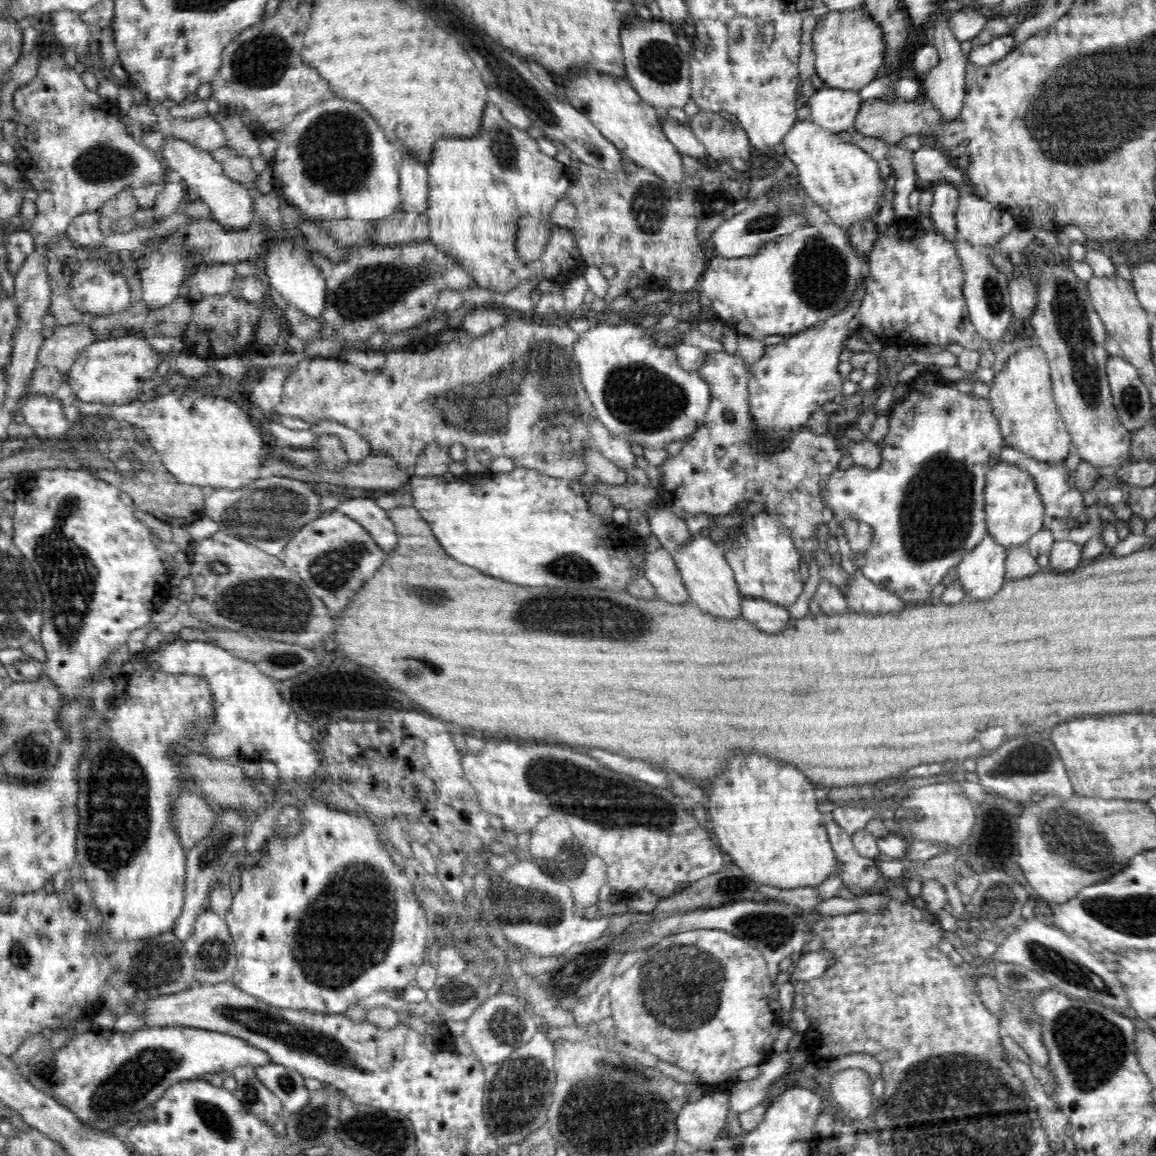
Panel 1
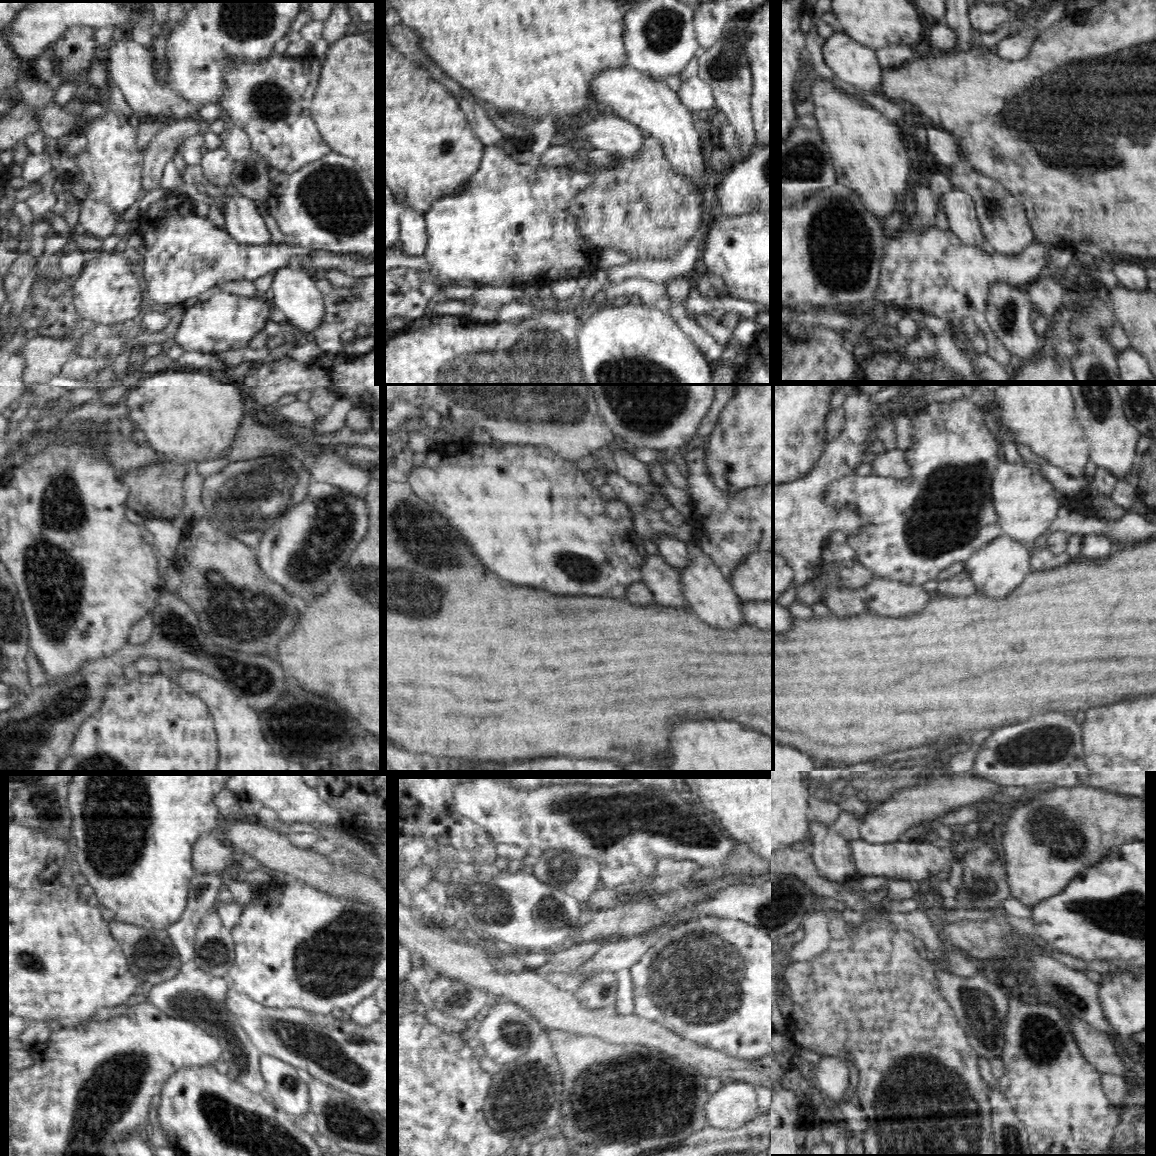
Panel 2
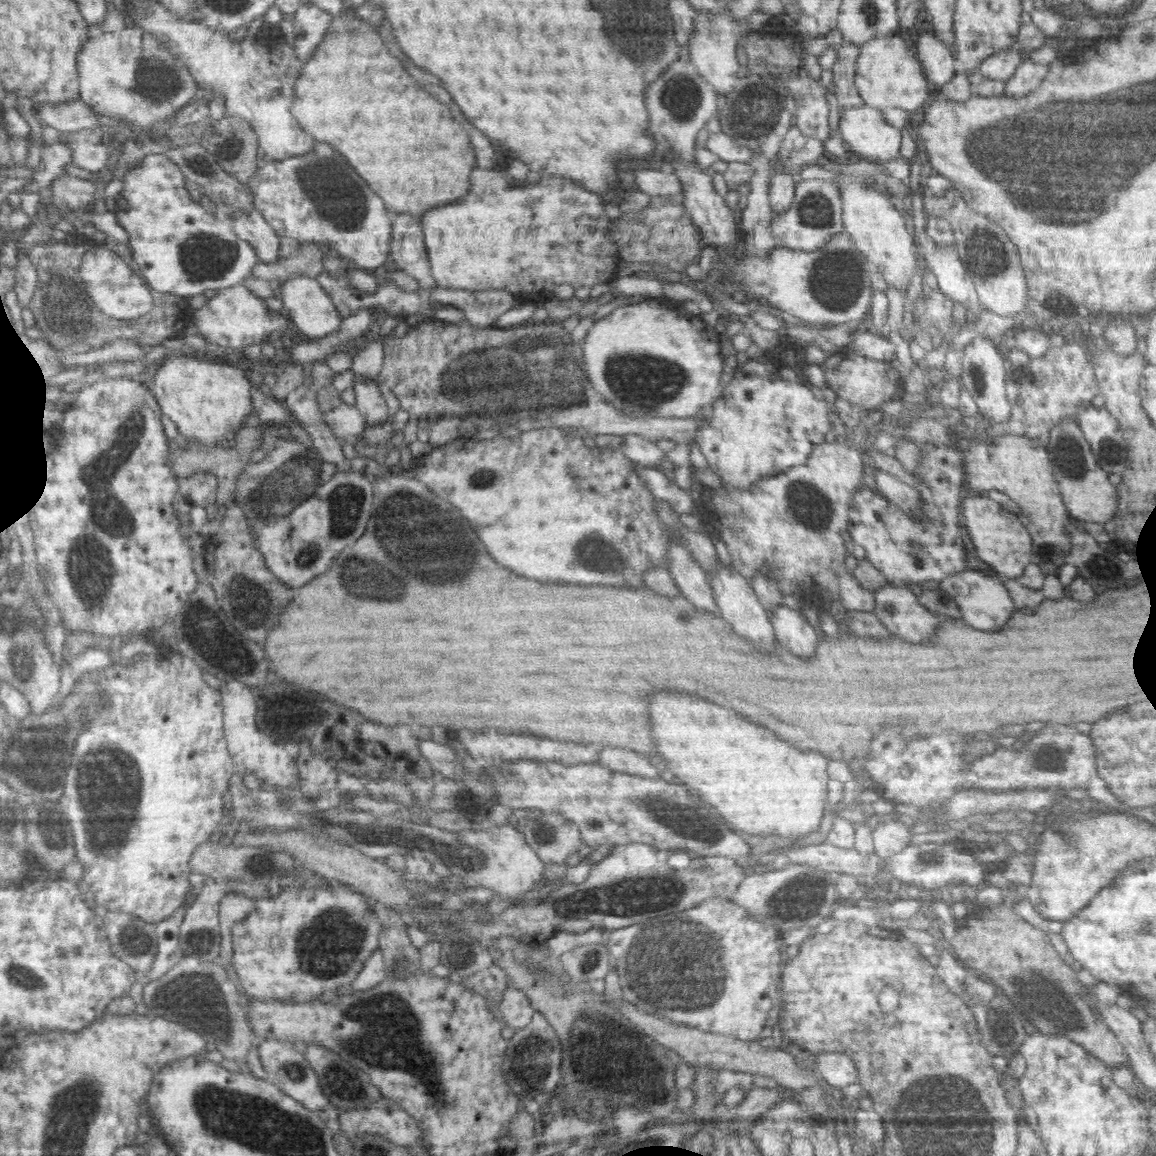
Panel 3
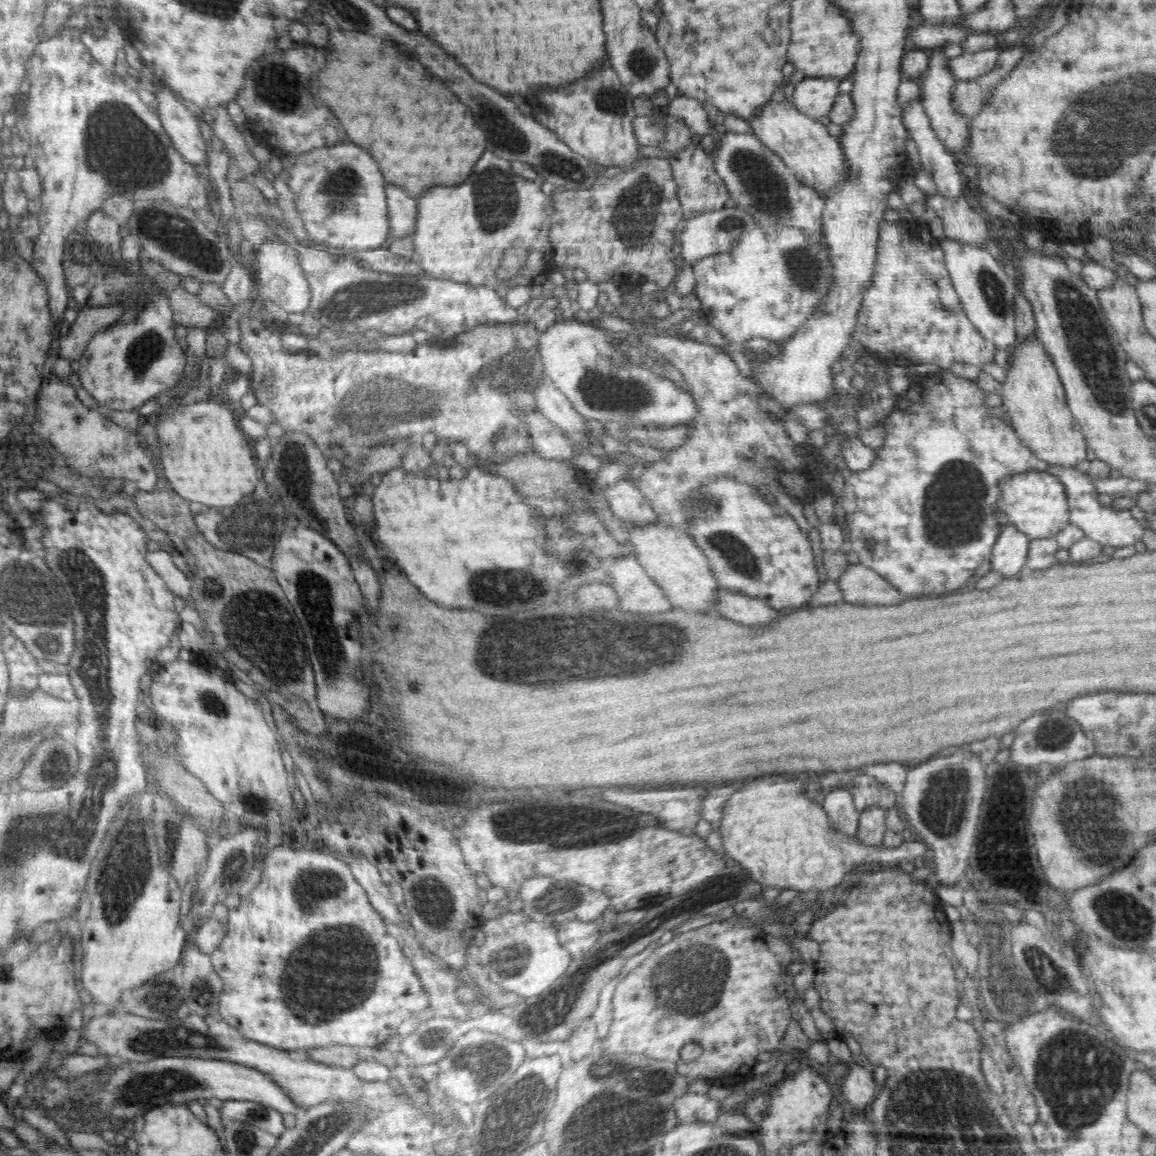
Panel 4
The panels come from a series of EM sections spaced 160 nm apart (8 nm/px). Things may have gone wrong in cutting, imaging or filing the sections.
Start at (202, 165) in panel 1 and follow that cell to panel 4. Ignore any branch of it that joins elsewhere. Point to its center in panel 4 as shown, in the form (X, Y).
(177, 118)

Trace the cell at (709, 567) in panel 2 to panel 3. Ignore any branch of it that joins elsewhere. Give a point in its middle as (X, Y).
(734, 599)

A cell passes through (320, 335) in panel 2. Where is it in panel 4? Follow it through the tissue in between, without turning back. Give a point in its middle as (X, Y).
(352, 300)

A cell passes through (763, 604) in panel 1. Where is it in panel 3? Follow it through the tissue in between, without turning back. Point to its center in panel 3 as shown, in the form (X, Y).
(793, 628)

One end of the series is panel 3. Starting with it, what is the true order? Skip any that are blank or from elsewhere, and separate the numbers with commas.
3, 2, 1, 4

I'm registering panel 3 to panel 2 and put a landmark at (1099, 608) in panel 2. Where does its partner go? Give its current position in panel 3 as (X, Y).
(1085, 637)

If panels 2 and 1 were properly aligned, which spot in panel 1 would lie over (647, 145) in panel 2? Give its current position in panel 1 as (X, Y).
(653, 181)

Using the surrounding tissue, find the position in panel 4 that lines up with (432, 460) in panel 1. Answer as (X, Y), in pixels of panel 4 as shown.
(397, 448)

